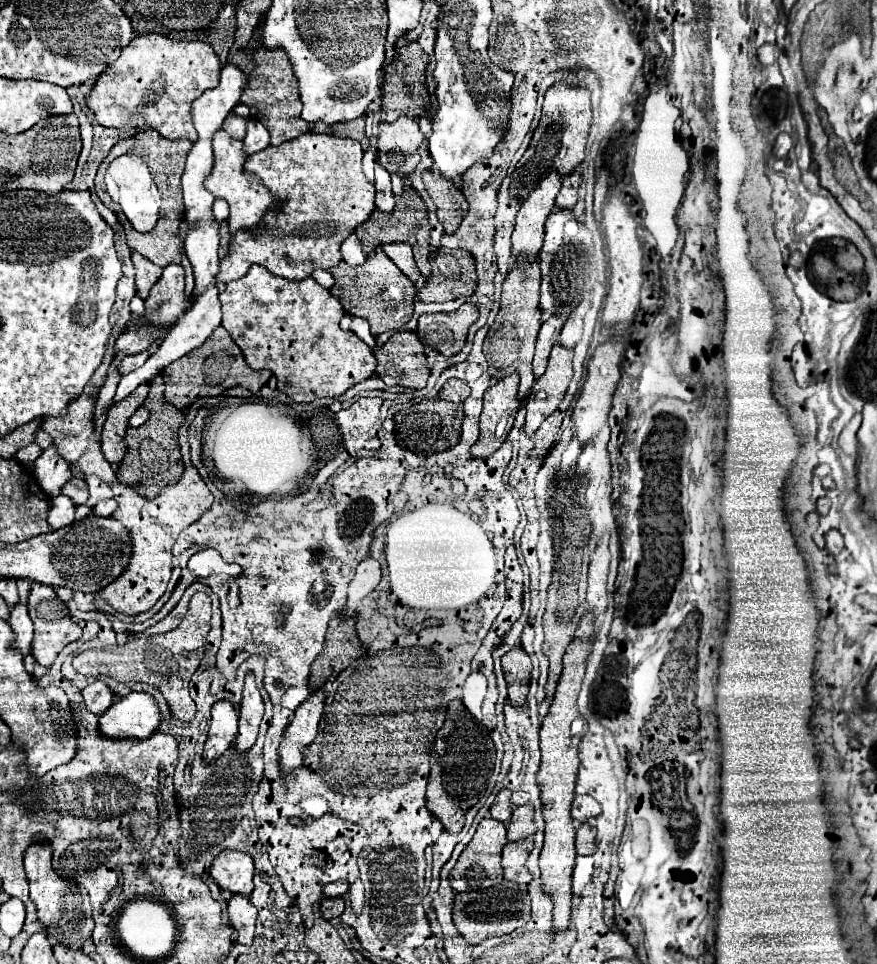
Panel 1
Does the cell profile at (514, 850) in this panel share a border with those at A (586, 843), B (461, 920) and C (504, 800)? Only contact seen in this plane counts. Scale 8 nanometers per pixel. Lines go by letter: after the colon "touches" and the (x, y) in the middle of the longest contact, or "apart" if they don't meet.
A: apart
B: touches (514, 881)
C: apart

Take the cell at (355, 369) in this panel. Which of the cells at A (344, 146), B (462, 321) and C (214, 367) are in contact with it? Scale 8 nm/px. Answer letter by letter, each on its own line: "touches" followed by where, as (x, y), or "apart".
A: touches (281, 276)
B: apart
C: touches (242, 352)

